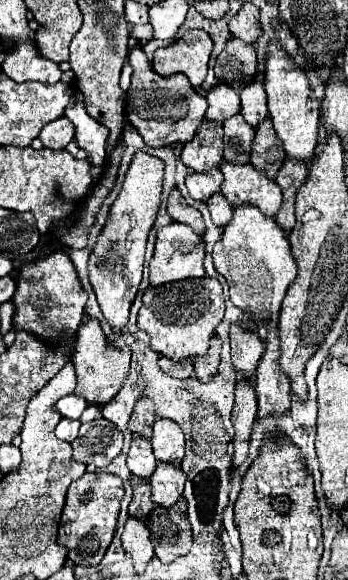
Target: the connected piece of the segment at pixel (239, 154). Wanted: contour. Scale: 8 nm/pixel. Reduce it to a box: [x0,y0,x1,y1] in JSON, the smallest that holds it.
[224,114,254,164]

